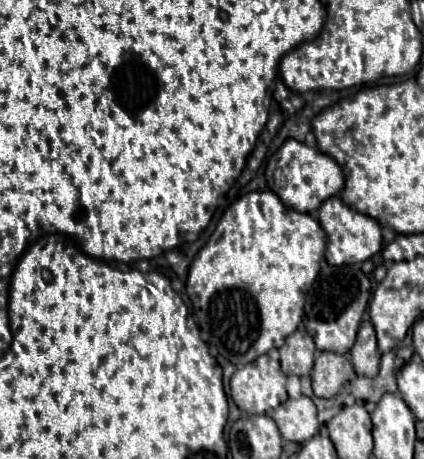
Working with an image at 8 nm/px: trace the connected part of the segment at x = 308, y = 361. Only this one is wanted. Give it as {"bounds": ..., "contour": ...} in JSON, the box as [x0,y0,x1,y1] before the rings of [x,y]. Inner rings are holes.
{"bounds":[280,325,314,375],"contour":[[[300,325],[288,339],[286,343],[280,347],[280,363],[282,363],[282,371],[286,375],[308,375],[312,371],[312,363],[314,363],[314,341],[312,337],[306,333],[306,329]]]}

